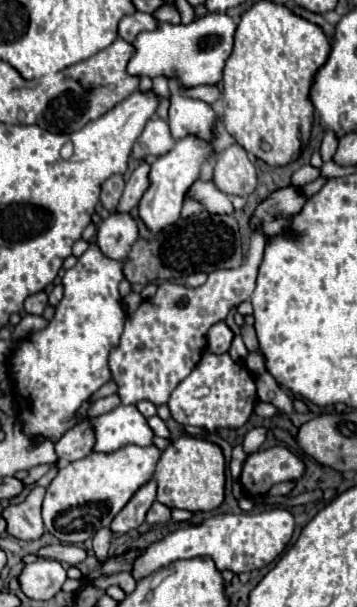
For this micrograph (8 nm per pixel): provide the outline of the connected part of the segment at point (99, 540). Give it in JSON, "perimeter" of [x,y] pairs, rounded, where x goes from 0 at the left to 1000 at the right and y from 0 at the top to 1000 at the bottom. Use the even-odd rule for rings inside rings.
{"perimeter":[[[286,868],[286,871],[269,875],[269,881],[263,881],[263,911],[280,924],[297,924],[314,885],[319,885],[319,878],[303,868]]]}

